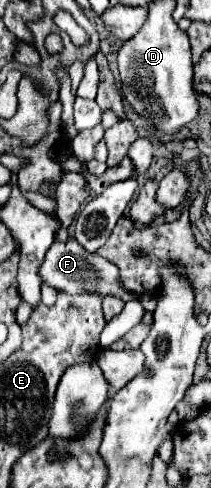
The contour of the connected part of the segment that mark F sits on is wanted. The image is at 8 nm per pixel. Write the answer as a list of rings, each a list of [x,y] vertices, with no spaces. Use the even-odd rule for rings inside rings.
[[[69,239],[65,243],[53,243],[51,249],[47,251],[45,255],[45,261],[39,269],[41,273],[41,279],[43,283],[47,283],[49,287],[55,287],[55,289],[61,289],[65,293],[83,293],[83,289],[89,289],[89,291],[99,291],[101,295],[117,295],[121,297],[123,301],[129,301],[133,299],[133,293],[127,293],[119,281],[119,271],[113,263],[105,261],[103,257],[99,257],[97,253],[87,253],[75,239]]]

